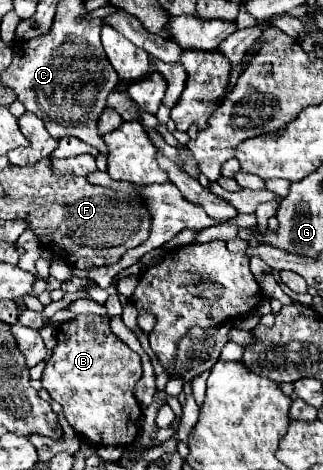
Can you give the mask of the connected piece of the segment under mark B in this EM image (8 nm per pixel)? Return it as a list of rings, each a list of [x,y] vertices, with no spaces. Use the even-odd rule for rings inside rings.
[[[78,315],[56,329],[58,345],[48,359],[42,373],[42,387],[50,393],[54,401],[58,401],[64,409],[64,417],[72,425],[72,429],[84,437],[92,445],[130,445],[138,435],[138,421],[142,409],[134,397],[134,385],[142,377],[140,355],[134,353],[122,339],[118,339],[110,329],[110,317],[98,315]]]

